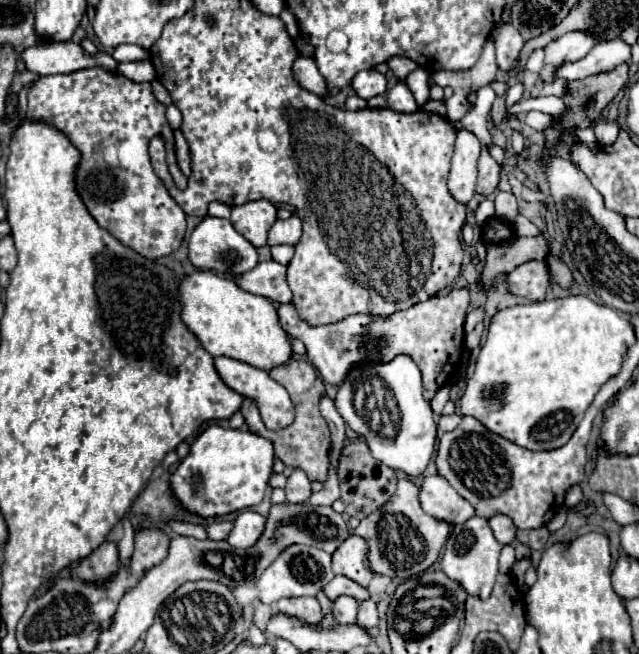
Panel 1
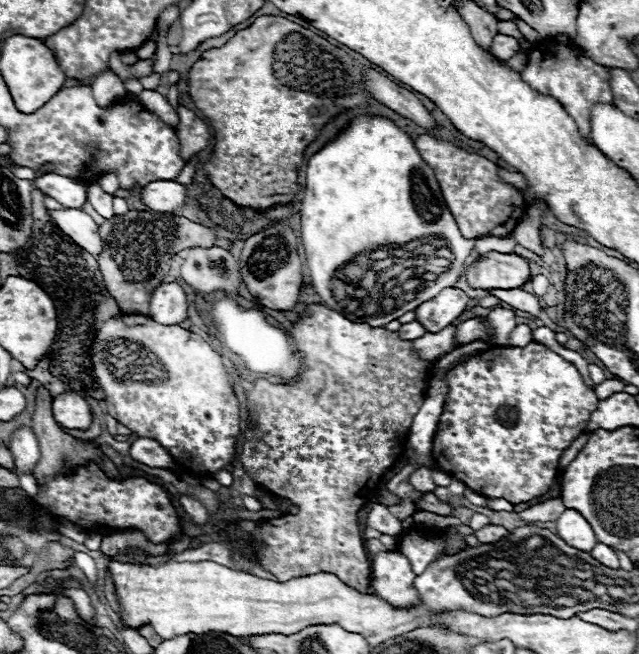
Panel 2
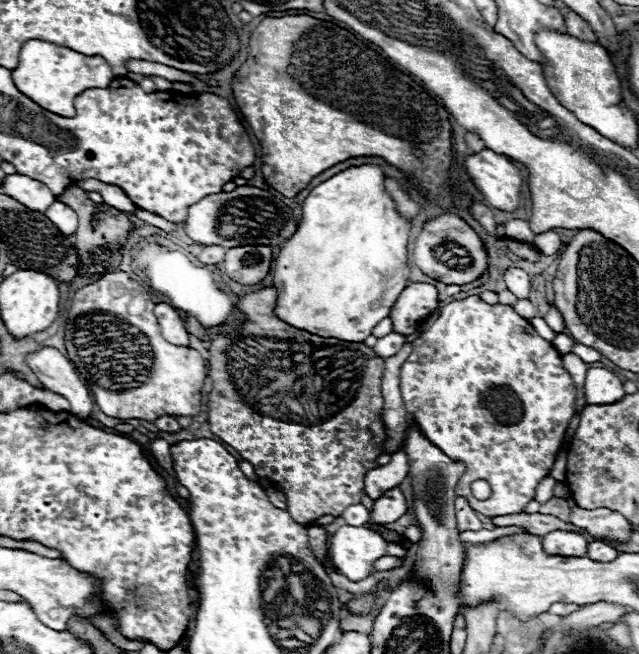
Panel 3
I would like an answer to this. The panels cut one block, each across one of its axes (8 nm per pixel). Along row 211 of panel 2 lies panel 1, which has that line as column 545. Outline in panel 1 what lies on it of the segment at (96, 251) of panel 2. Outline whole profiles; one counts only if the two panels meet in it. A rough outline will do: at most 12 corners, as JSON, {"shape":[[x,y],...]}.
{"shape":[[568,32],[546,46],[542,82],[562,62],[584,58],[600,42],[596,34]]}

